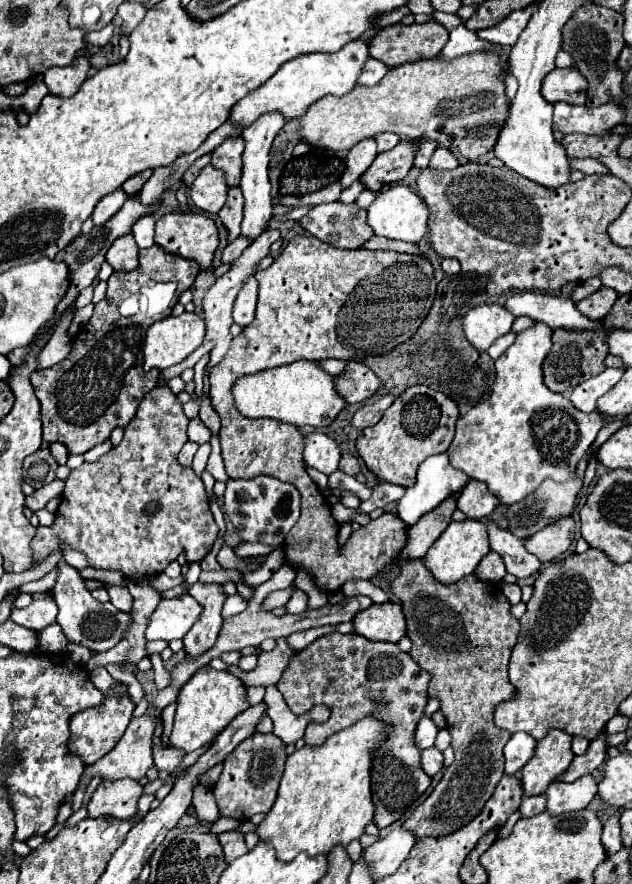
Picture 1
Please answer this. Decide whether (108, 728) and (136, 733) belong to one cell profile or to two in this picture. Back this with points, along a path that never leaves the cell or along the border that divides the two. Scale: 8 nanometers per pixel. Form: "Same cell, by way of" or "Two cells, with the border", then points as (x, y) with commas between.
Two cells, with the border (86, 767), (93, 765), (116, 746), (116, 743), (120, 741), (133, 718)

